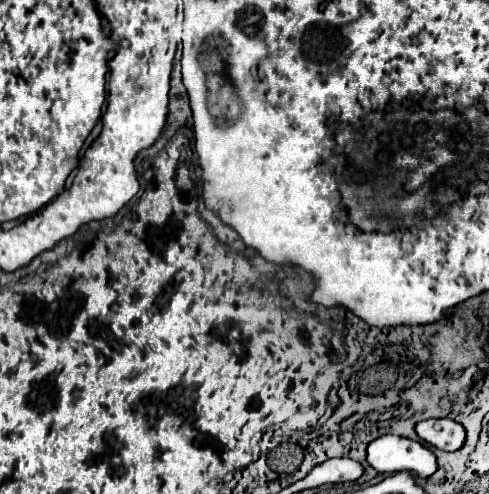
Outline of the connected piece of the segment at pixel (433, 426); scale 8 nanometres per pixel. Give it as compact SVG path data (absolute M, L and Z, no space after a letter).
M426 419L416 425L416 433L422 441L442 449L458 451L466 441L466 431L452 419Z

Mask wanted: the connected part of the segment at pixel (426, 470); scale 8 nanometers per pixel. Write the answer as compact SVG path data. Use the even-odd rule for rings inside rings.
M398 435L372 441L368 445L368 463L378 473L412 471L418 477L430 477L436 471L436 455L426 445Z

